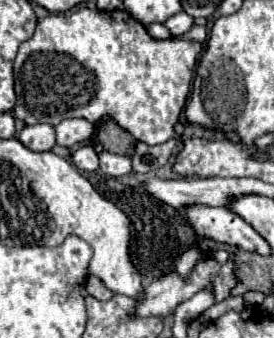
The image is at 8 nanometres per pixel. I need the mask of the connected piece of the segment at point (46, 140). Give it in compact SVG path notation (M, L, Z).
M34 124L34 126L24 126L20 132L18 140L34 152L46 152L52 150L56 140L54 140L54 128L50 124Z

